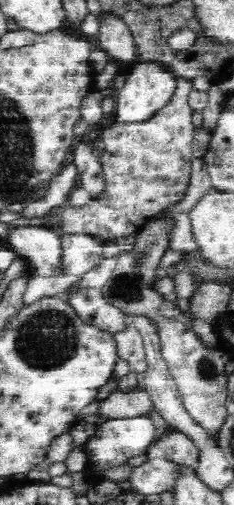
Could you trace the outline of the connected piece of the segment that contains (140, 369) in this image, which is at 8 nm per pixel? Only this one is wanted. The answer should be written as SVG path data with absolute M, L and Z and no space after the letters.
M134 322L109 333L116 348L117 359L124 359L134 373L146 373L147 357L142 334Z

